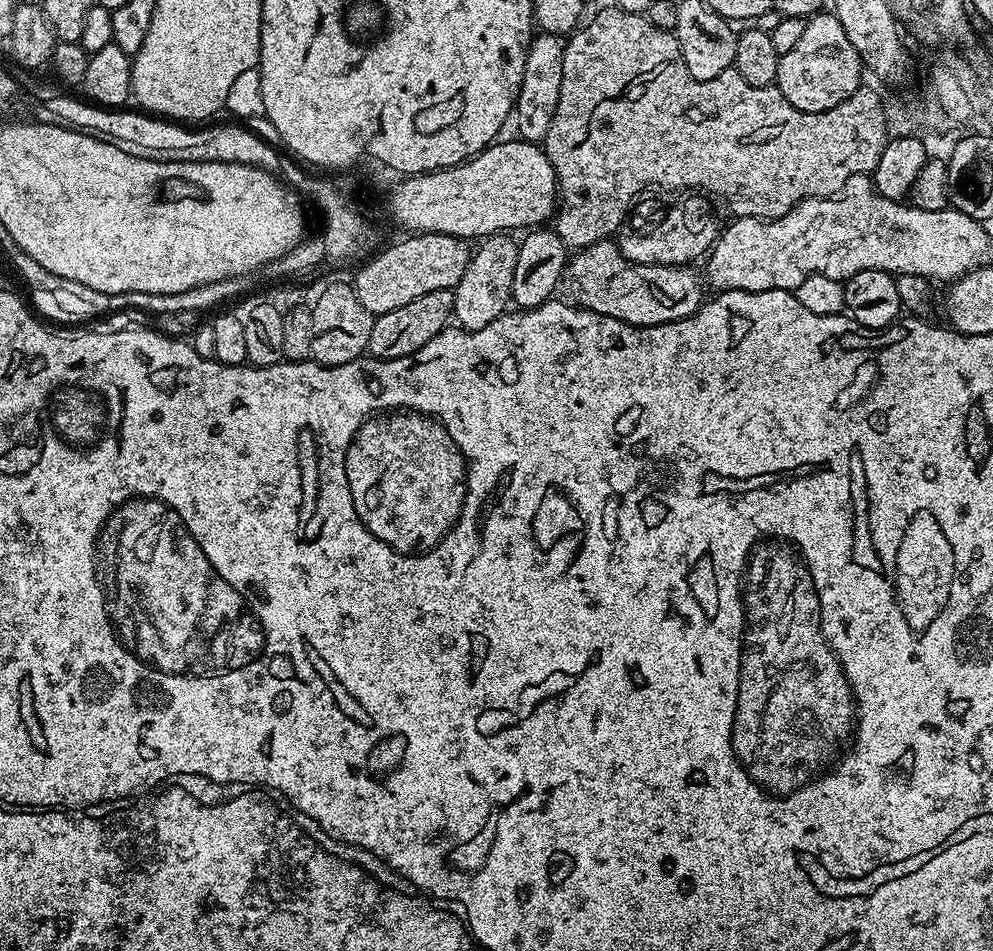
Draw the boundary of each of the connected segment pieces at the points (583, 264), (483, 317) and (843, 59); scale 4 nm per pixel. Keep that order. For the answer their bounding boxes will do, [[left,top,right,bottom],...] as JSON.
[[566,239,706,328],[454,234,520,332],[775,10,861,112]]

